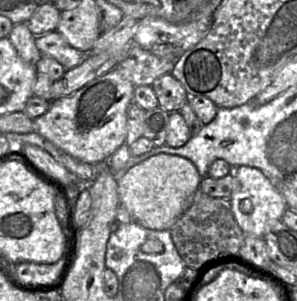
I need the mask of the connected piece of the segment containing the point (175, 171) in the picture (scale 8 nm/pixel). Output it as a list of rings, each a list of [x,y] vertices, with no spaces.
[[[158,154],[134,165],[117,177],[120,205],[126,208],[135,223],[151,230],[170,230],[191,206],[201,180],[196,166],[189,159],[171,154]]]

